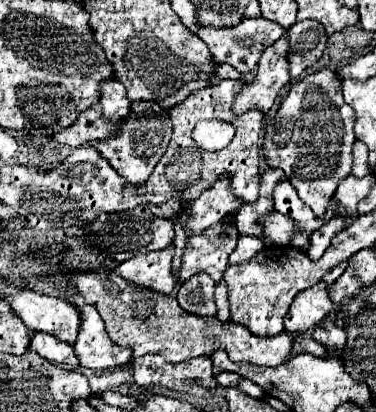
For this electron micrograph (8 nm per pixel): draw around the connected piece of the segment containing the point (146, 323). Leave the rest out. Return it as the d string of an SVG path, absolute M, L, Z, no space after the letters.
M109 269L99 273L75 275L71 285L85 297L87 303L97 305L111 341L115 341L121 347L131 347L133 357L161 353L169 363L179 363L191 357L209 355L219 347L227 349L231 361L237 363L247 361L255 365L277 367L293 357L291 353L297 337L293 333L283 331L273 337L257 337L251 331L247 331L247 327L233 321L221 323L217 317L199 317L183 313L183 309L179 309L179 303L171 295L153 293L151 289L135 289L121 281L121 277L113 275Z

